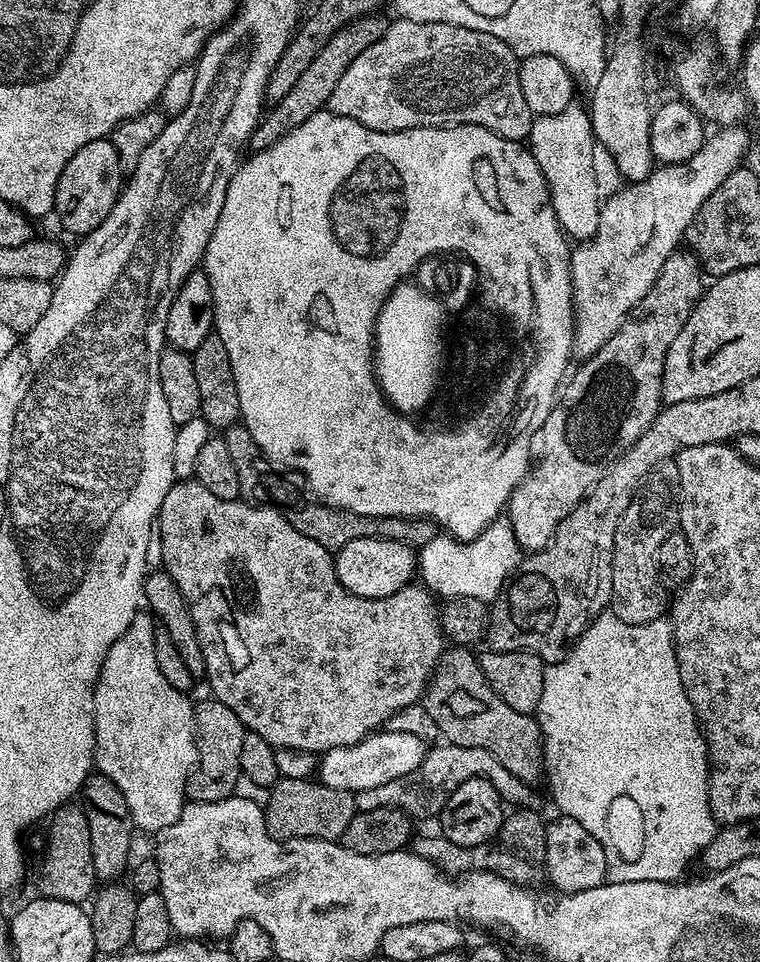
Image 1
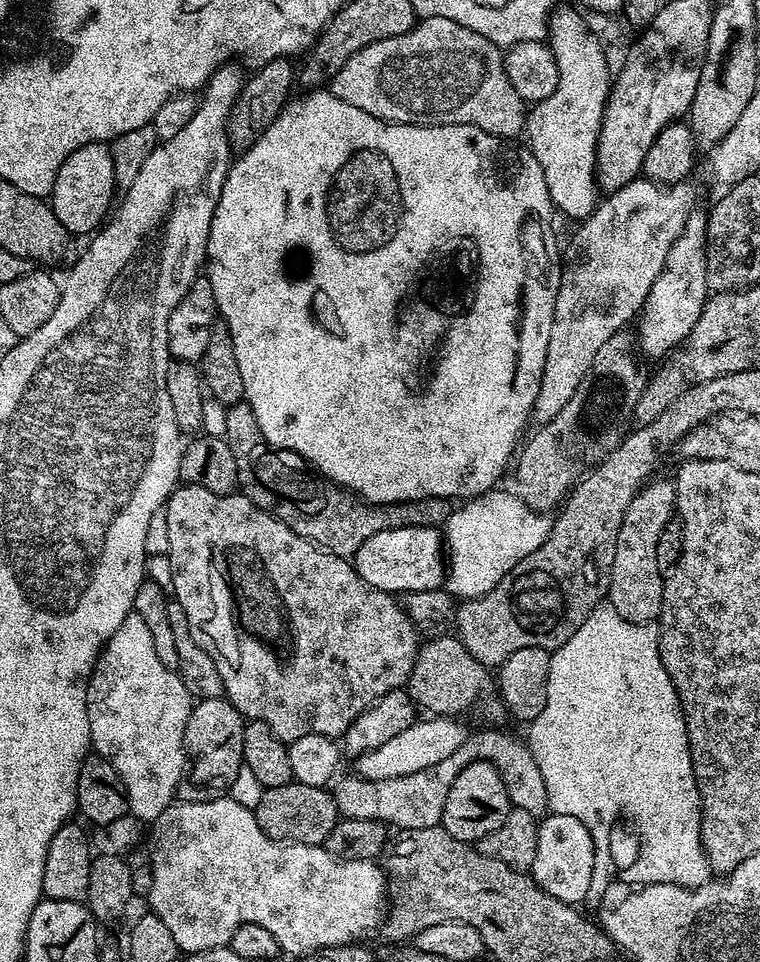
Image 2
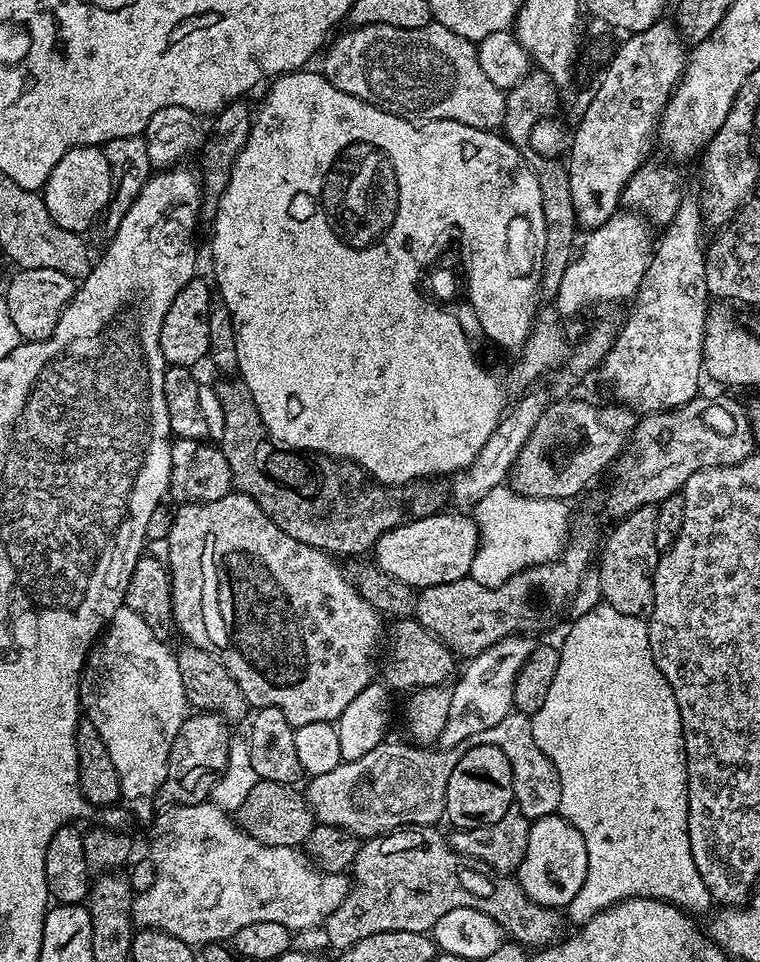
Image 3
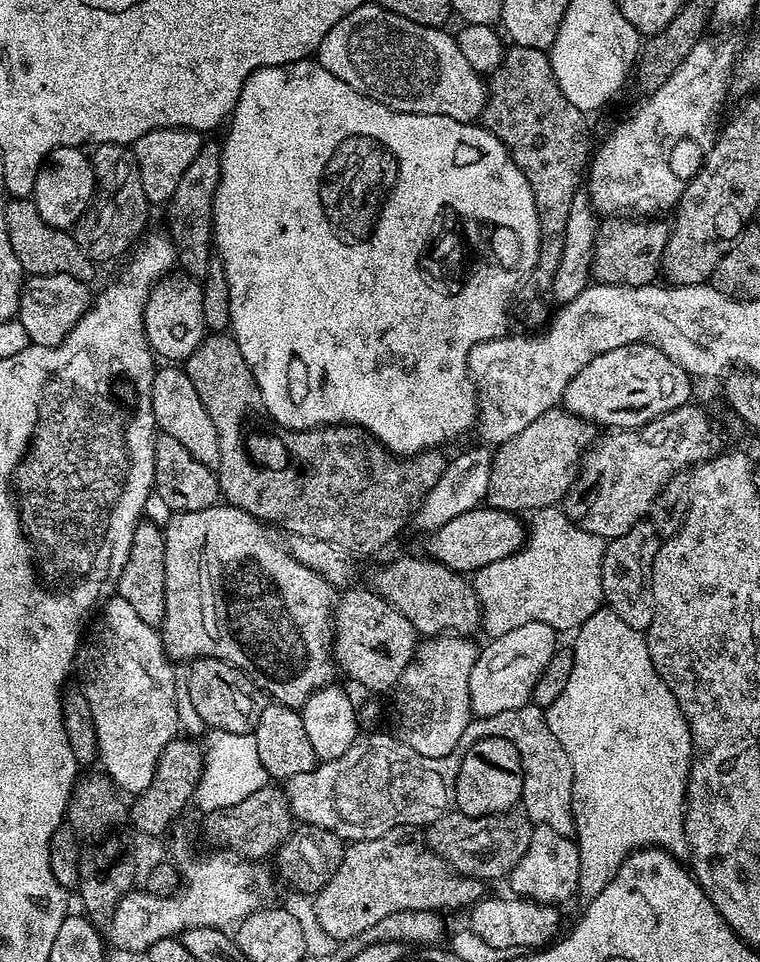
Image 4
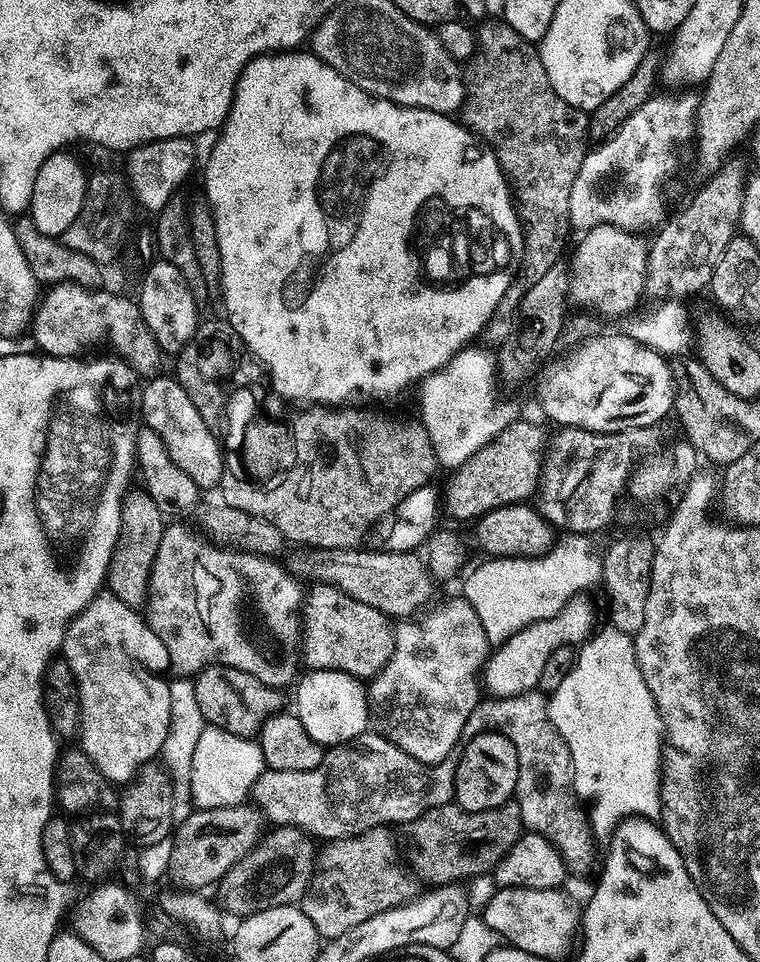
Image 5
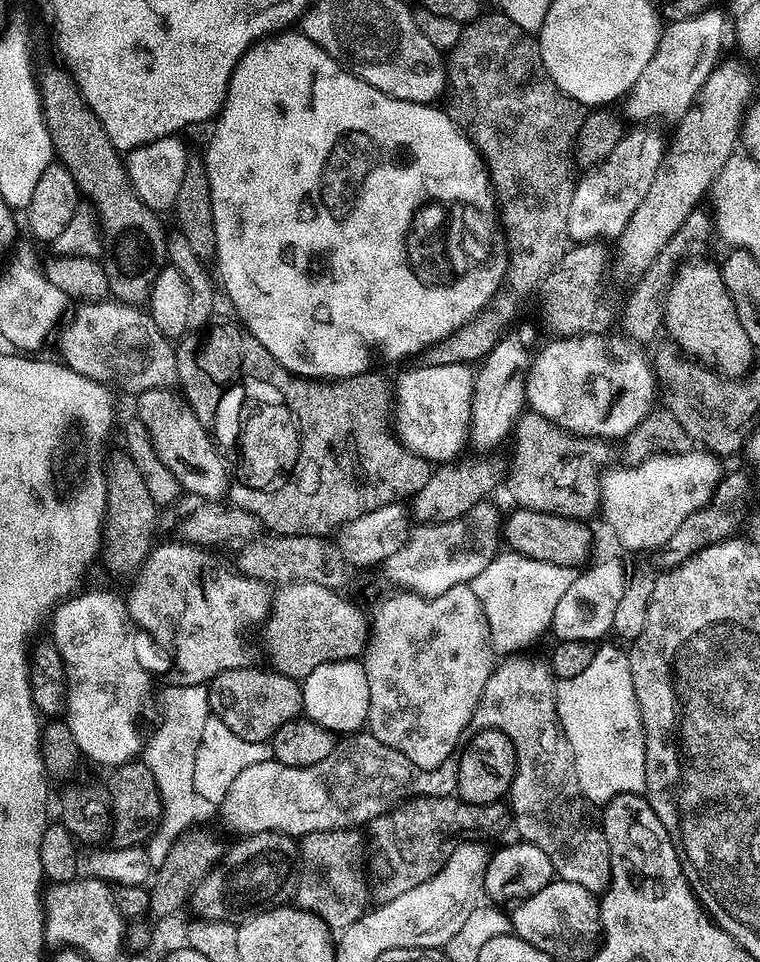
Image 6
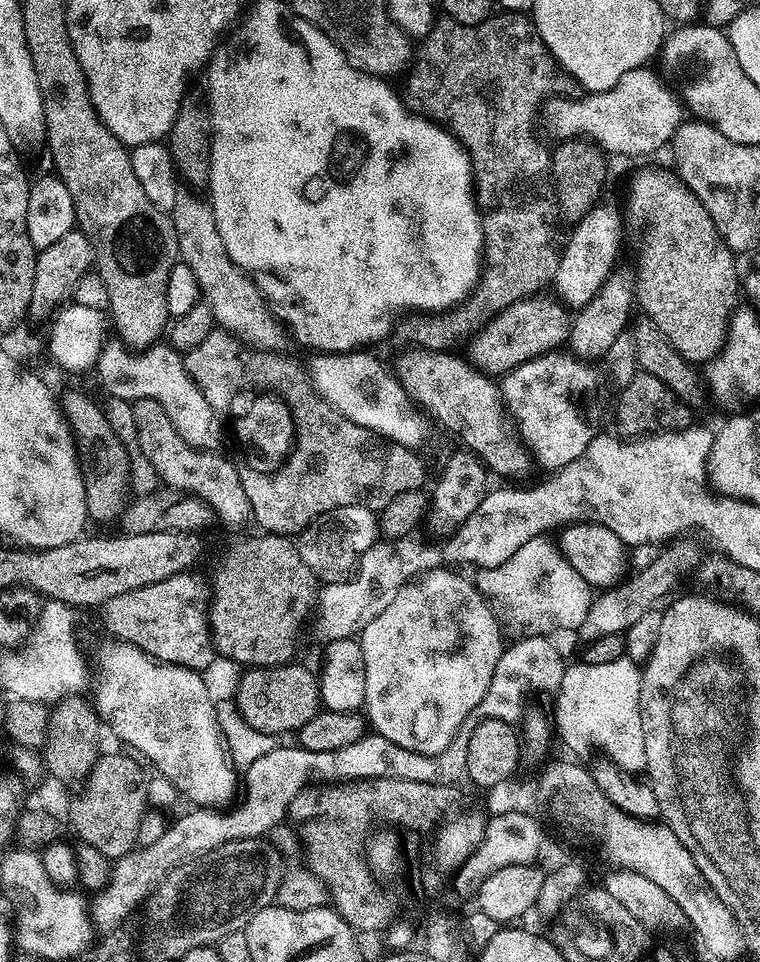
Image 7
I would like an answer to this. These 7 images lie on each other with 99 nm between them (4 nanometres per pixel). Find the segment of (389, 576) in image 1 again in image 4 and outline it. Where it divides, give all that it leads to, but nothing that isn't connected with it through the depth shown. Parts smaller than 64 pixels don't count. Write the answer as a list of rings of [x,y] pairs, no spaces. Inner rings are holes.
[[[487,506],[471,508],[466,514],[458,514],[458,518],[450,518],[446,526],[427,537],[427,555],[453,572],[475,574],[490,562],[498,562],[524,547],[526,524],[520,520],[523,519],[514,512],[503,512]]]

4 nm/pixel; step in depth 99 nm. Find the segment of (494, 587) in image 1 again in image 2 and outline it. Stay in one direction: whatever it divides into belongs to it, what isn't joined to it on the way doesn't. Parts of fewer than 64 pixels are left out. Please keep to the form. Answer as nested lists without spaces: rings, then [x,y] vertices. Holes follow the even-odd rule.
[[[493,490],[481,496],[473,496],[463,506],[457,507],[450,514],[446,525],[446,588],[453,597],[472,600],[475,596],[484,596],[498,583],[522,558],[534,554],[552,529],[552,520],[543,511],[526,506],[515,491],[500,492]]]

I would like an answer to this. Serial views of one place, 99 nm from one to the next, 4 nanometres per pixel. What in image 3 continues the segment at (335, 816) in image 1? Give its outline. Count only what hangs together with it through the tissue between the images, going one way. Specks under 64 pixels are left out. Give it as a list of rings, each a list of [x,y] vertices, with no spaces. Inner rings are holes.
[[[257,779],[254,790],[246,794],[246,802],[235,812],[234,819],[242,831],[250,838],[262,842],[266,846],[299,849],[300,844],[309,843],[314,827],[312,807],[308,805],[308,797],[299,787]]]

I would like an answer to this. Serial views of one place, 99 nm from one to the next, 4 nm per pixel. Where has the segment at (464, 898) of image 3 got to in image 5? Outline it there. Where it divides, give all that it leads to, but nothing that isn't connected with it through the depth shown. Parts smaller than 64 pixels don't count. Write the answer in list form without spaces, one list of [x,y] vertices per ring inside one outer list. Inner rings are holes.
[[[387,827],[371,828],[357,836],[327,841],[323,845],[324,848],[321,847],[317,851],[312,881],[308,883],[308,888],[300,899],[298,907],[304,911],[306,918],[310,918],[310,922],[314,922],[316,932],[325,941],[334,939],[338,934],[346,934],[346,930],[354,930],[354,926],[366,922],[366,918],[374,918],[374,914],[382,914],[382,910],[390,910],[413,899],[413,877],[406,871],[398,855],[397,841],[395,844],[388,832],[391,831]]]

